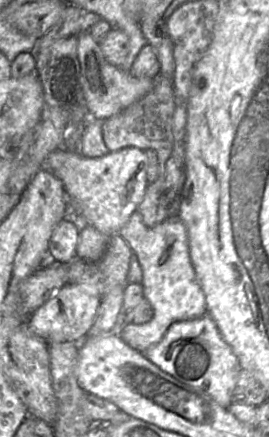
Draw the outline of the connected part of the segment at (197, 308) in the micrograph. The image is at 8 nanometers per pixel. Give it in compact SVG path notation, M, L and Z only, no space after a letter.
M137 209L119 233L138 257L143 275L143 298L150 302L154 312L149 322L124 325L119 336L129 347L143 353L162 339L172 323L204 315L207 312L206 301L191 263L187 229L179 216L149 227Z

